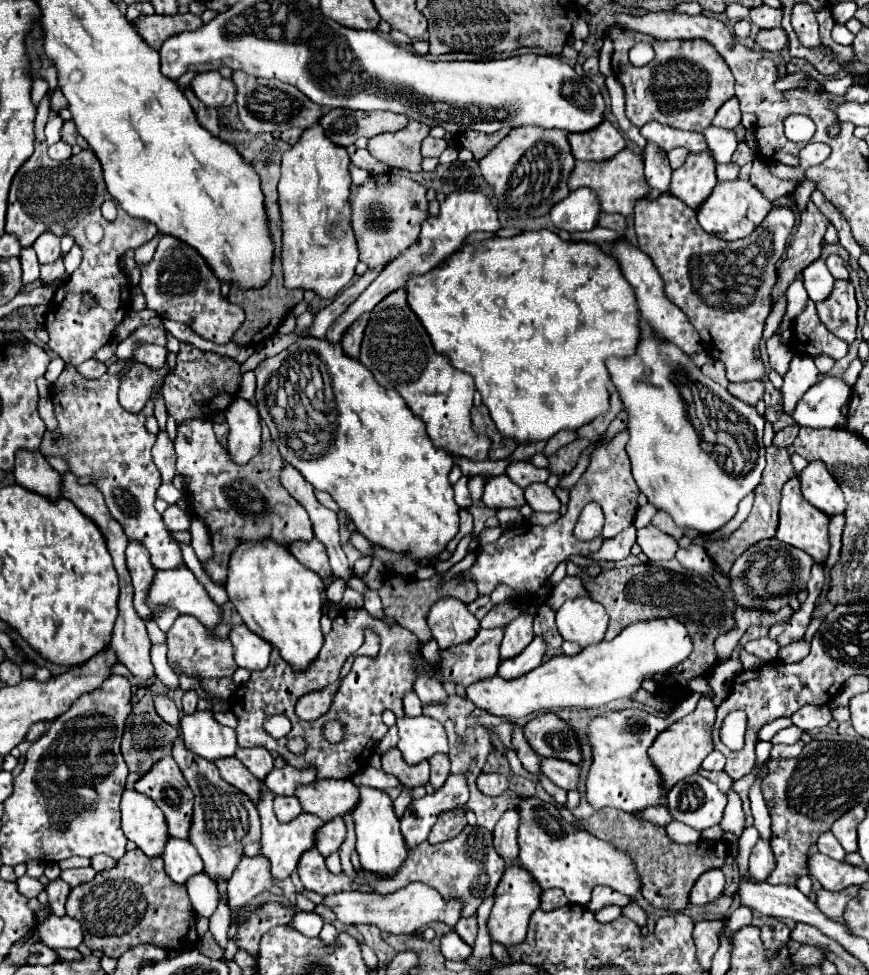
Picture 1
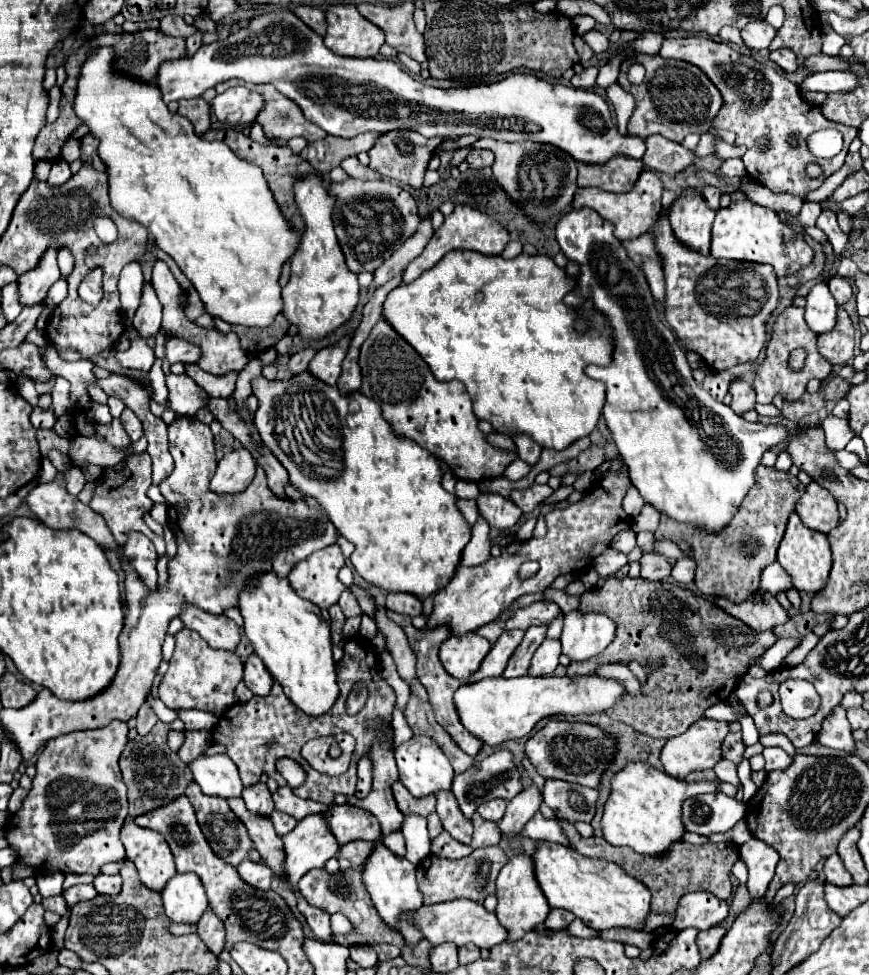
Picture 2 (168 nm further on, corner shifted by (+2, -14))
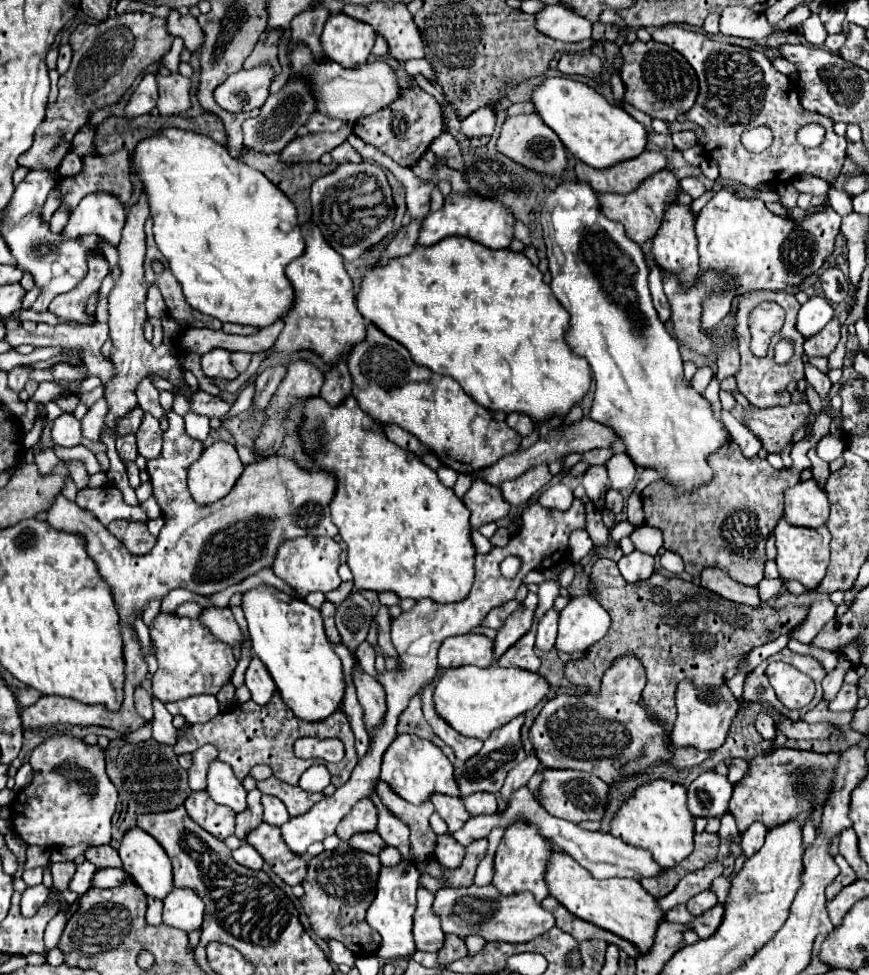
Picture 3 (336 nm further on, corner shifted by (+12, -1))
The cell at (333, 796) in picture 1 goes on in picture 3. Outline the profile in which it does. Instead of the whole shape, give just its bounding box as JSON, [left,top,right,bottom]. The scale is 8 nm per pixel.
[337,799,377,841]

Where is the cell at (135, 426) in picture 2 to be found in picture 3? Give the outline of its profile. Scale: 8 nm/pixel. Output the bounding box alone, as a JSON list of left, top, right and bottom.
[117,407,143,435]

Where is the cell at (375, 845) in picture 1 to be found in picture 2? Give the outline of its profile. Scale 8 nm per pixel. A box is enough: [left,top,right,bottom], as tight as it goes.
[363,842,423,948]

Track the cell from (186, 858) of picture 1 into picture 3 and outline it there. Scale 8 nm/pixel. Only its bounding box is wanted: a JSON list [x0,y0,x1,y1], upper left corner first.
[163,889,203,933]

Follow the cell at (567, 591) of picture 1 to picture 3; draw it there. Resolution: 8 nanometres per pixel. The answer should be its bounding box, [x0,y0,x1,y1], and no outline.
[483,599,523,629]

